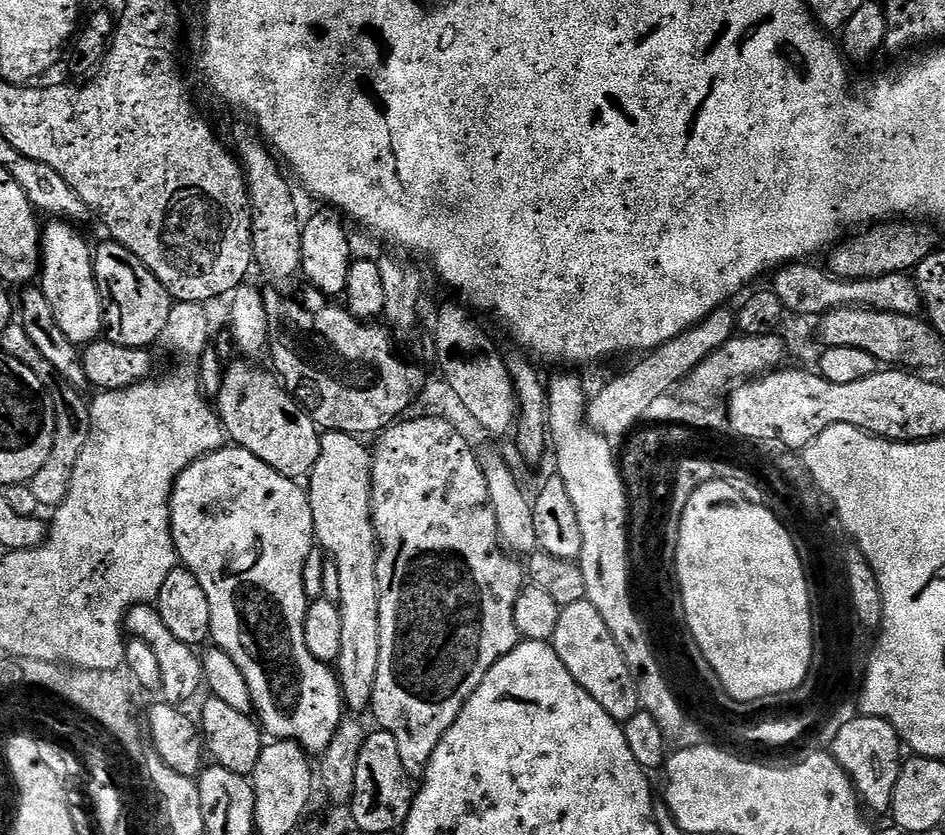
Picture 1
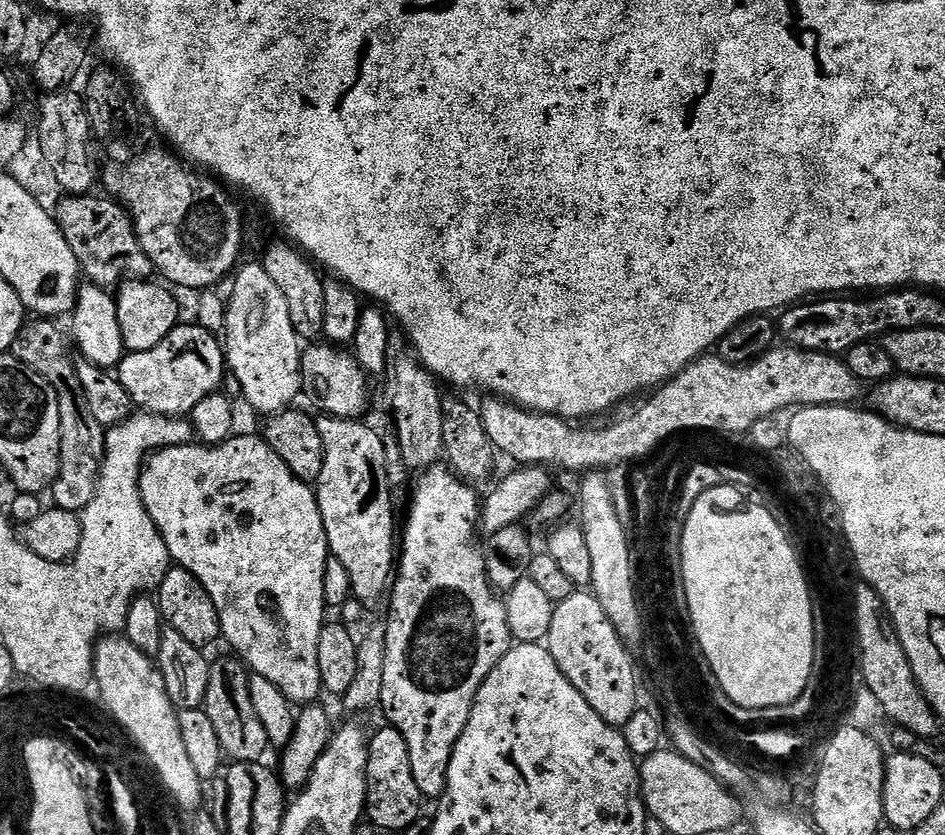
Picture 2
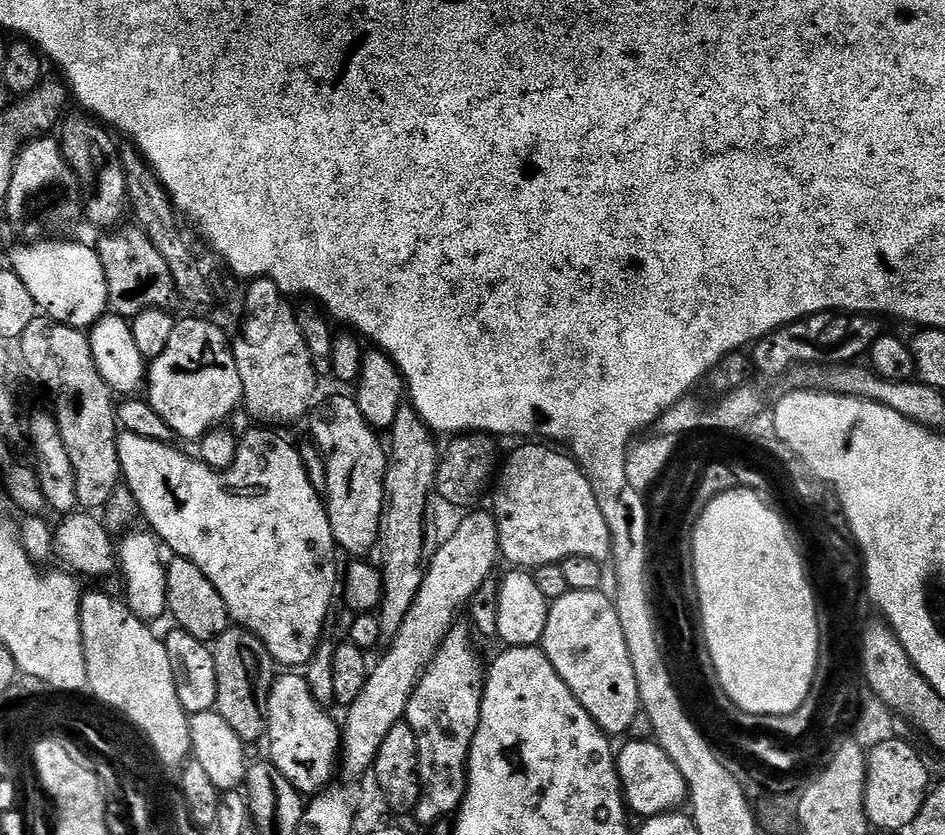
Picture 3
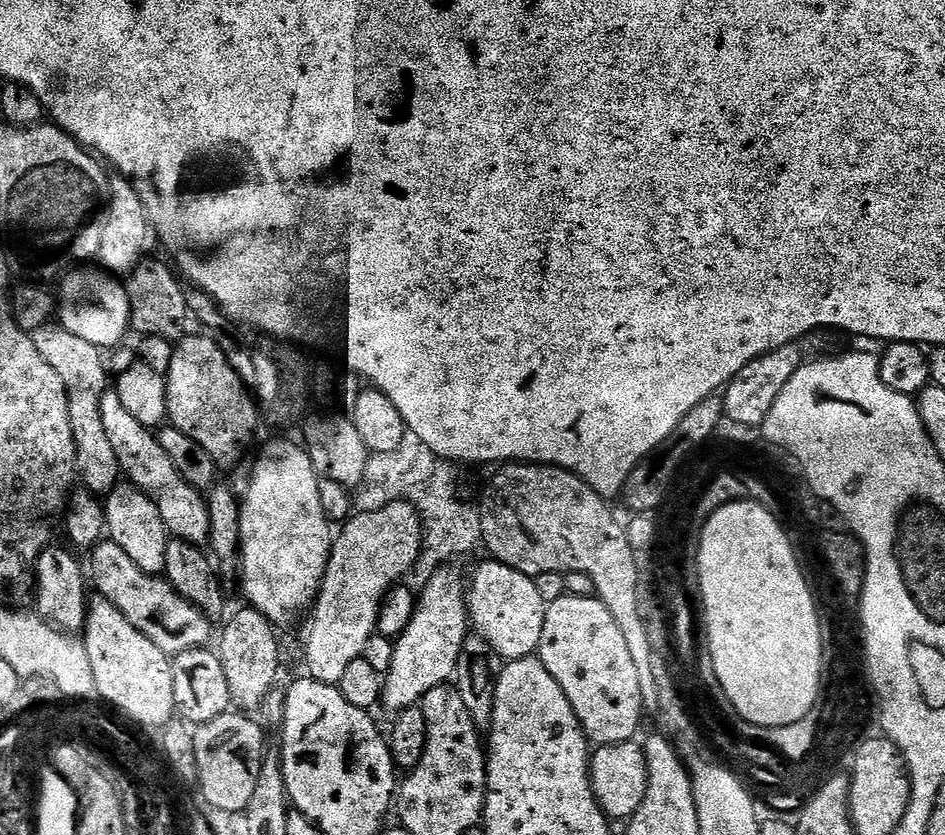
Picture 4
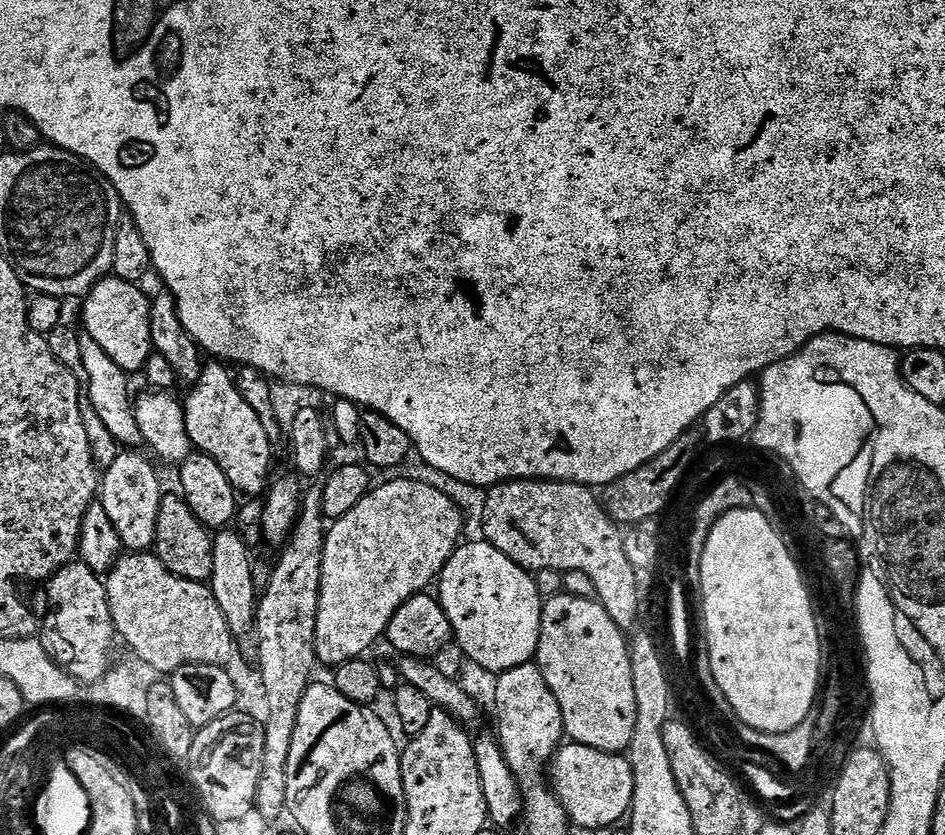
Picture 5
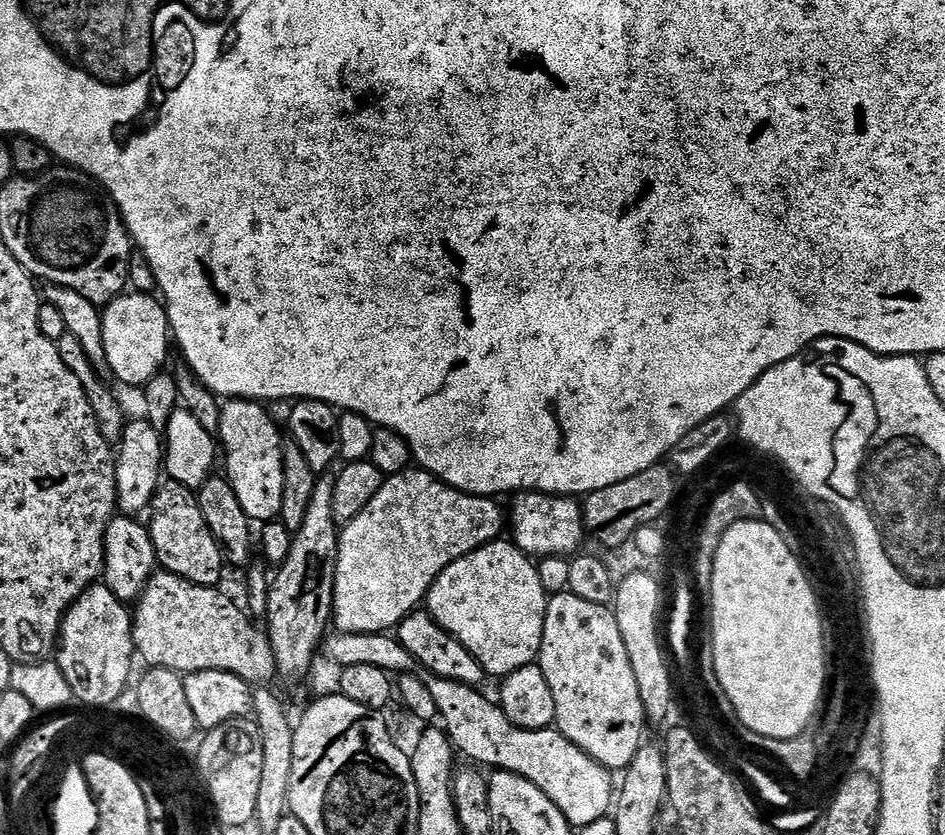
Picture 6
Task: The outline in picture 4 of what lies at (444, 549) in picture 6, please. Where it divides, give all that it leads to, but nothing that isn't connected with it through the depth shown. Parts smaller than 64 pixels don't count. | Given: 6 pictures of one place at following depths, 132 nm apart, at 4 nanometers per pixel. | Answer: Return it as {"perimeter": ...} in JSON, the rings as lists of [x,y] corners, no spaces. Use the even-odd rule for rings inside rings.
{"perimeter":[[[406,499],[392,501],[382,510],[373,513],[357,511],[341,528],[344,529],[335,533],[330,562],[326,566],[320,592],[310,612],[312,625],[308,628],[308,649],[304,652],[304,660],[308,663],[307,675],[323,684],[335,685],[339,685],[350,662],[363,657],[366,642],[370,642],[376,632],[381,600],[397,582],[405,579],[417,563],[421,549],[425,547],[424,523],[420,512],[414,503],[409,503]]]}

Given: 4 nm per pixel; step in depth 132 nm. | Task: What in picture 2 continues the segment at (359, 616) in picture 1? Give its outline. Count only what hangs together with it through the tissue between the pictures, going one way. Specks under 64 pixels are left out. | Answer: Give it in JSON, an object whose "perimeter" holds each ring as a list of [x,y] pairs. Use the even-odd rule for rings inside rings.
{"perimeter":[[[321,415],[316,420],[318,434],[322,434],[324,461],[322,474],[314,485],[316,501],[326,526],[328,551],[346,566],[352,596],[360,600],[376,600],[387,593],[394,576],[394,561],[398,556],[398,520],[392,513],[392,484],[388,481],[388,452],[384,440],[372,428],[360,424],[359,419],[344,420],[340,416]]]}

